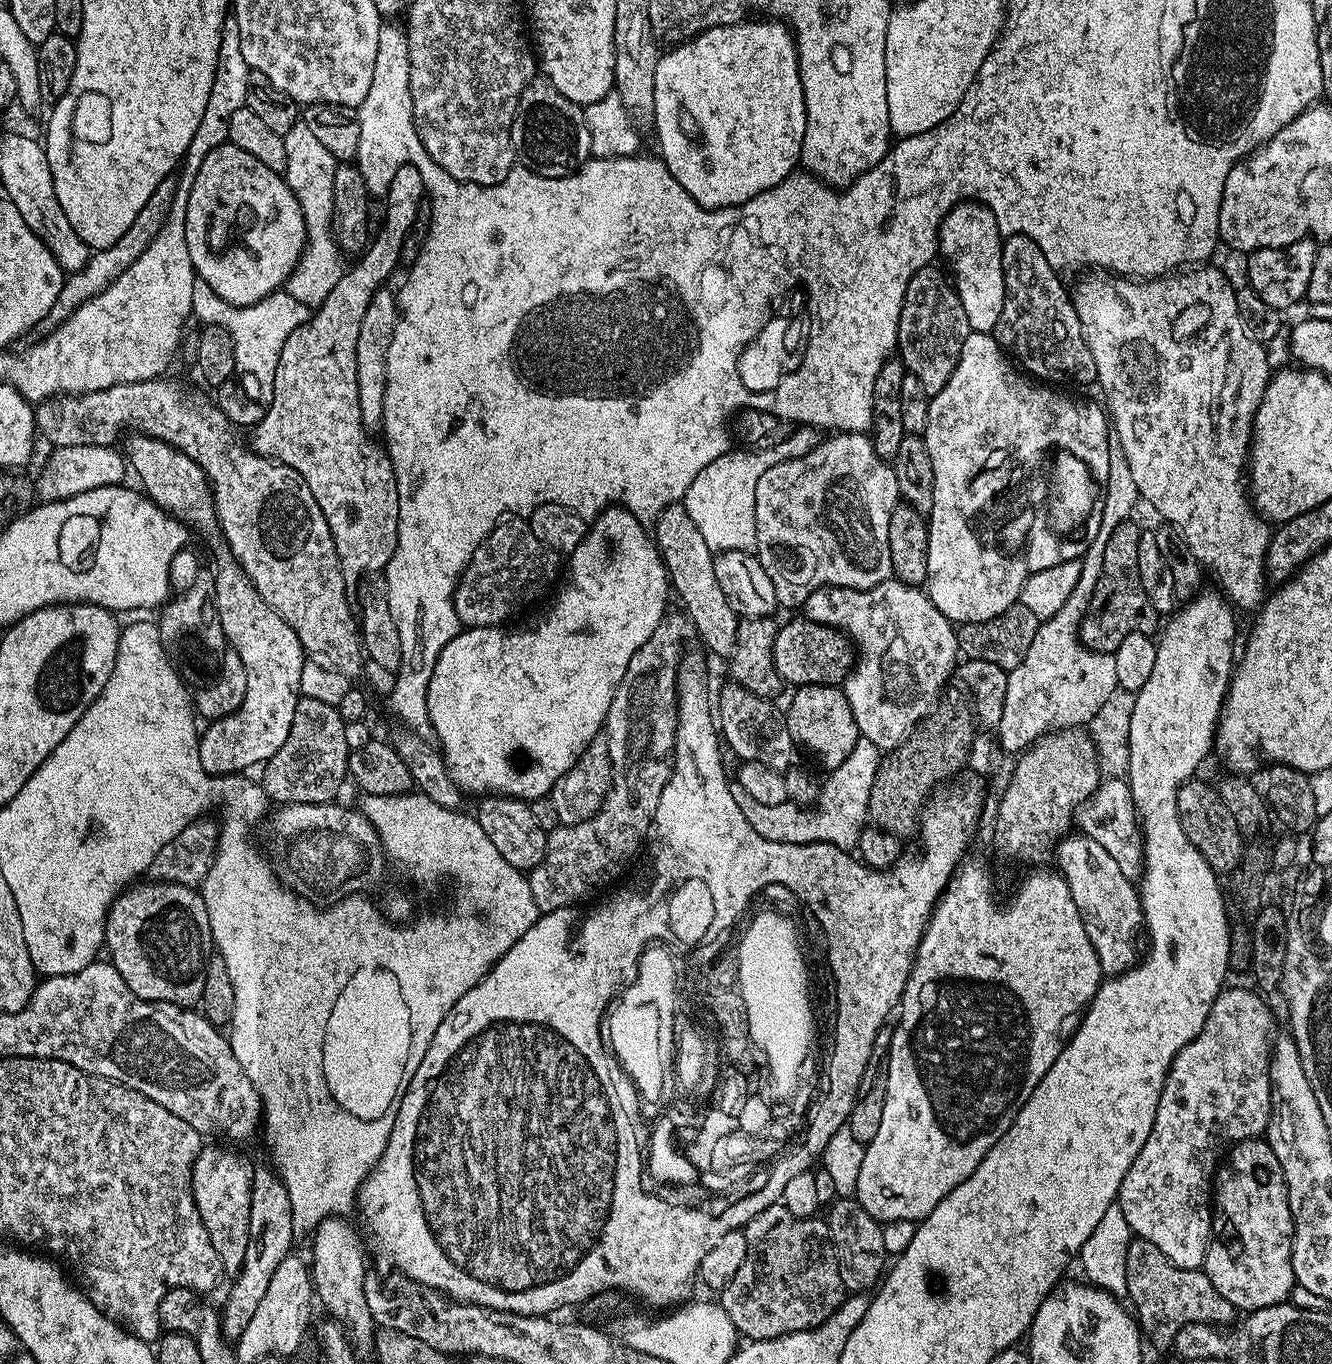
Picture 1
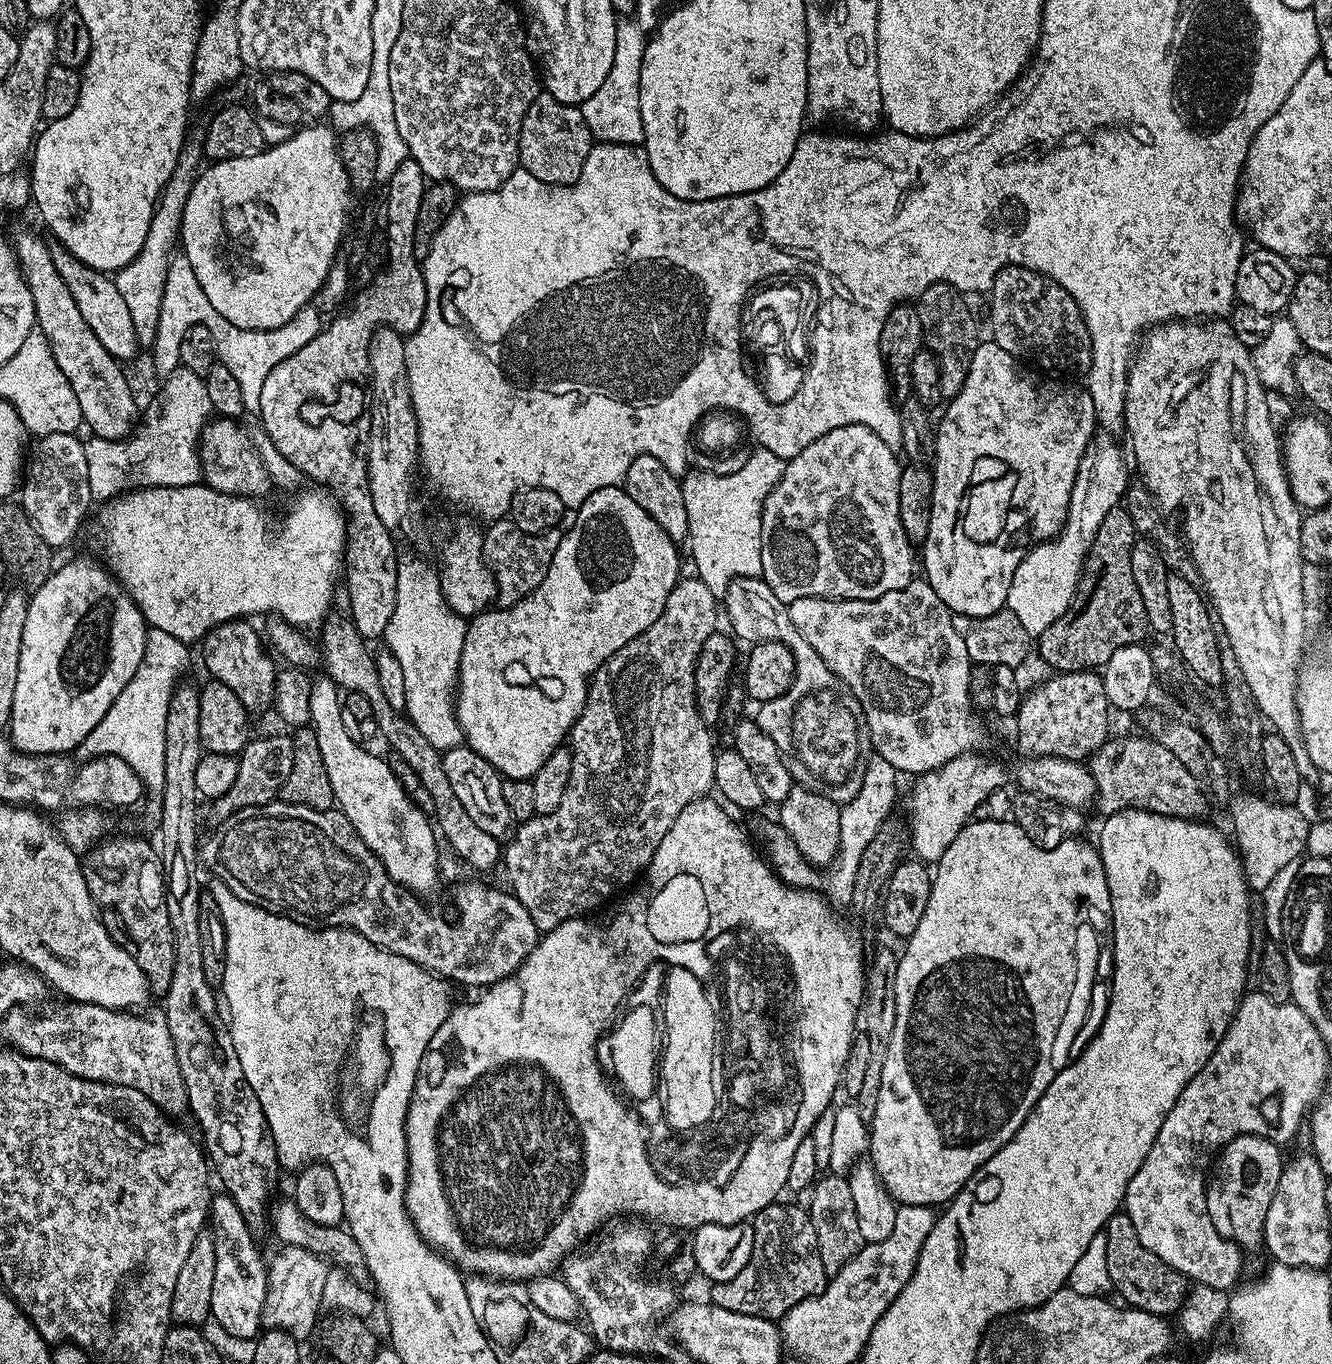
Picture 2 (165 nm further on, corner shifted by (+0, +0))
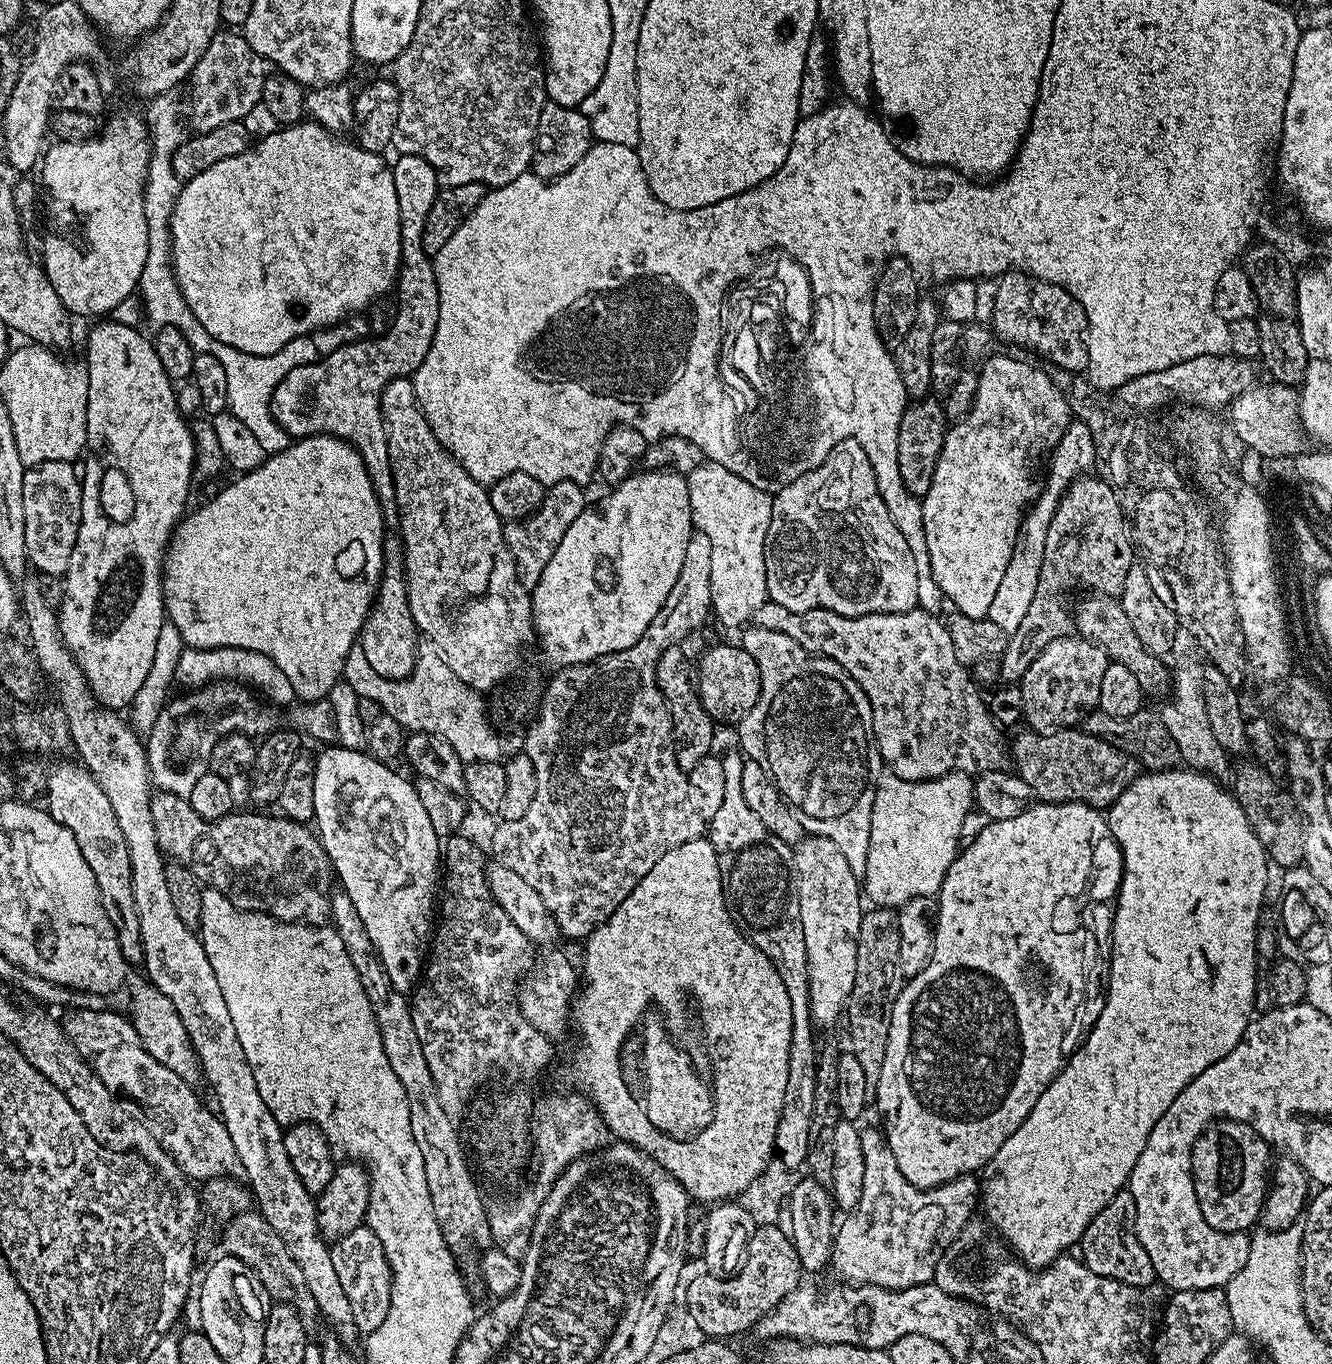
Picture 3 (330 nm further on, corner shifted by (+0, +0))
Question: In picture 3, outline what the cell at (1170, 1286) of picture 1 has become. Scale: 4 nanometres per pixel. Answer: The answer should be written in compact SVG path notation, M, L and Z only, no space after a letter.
M1125 1190L1114 1194L1114 1198L1110 1198L1110 1202L1102 1206L1102 1210L1098 1210L1090 1226L1086 1226L1084 1237L1078 1245L1078 1252L1081 1252L1079 1255L1087 1268L1094 1270L1094 1274L1099 1276L1114 1278L1118 1282L1139 1288L1153 1283L1150 1254L1146 1254L1142 1242L1138 1242L1135 1230L1136 1207L1131 1192Z

